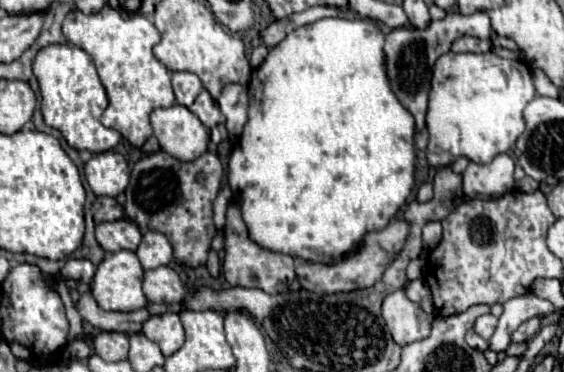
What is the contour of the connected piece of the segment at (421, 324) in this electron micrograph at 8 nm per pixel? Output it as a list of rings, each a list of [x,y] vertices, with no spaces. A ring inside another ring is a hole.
[[[402,288],[384,298],[382,316],[394,342],[400,346],[426,338],[434,318],[424,314],[418,304],[410,302]]]

